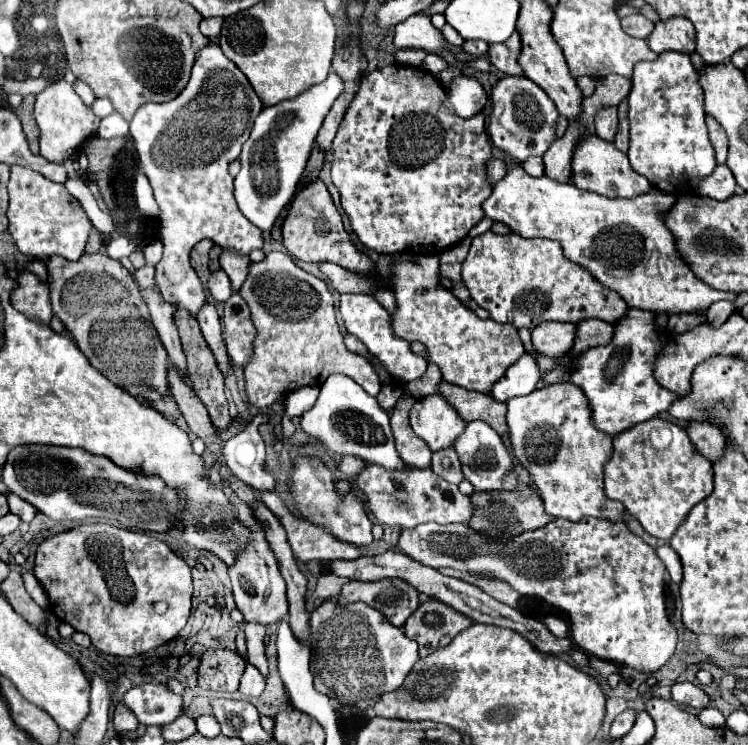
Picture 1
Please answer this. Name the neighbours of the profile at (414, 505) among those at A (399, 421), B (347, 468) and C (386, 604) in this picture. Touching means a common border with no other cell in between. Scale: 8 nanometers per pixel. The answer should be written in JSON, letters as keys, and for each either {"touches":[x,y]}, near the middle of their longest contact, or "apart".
{"A":{"touches":[418,466]},"B":{"touches":[358,472]},"C":"apart"}

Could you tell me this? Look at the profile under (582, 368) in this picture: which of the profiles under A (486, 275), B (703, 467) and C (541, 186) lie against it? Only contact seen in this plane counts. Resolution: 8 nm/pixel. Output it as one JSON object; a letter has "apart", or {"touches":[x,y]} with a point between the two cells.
{"A":{"touches":[623,317]},"B":{"touches":[635,425]},"C":{"touches":[644,310]}}

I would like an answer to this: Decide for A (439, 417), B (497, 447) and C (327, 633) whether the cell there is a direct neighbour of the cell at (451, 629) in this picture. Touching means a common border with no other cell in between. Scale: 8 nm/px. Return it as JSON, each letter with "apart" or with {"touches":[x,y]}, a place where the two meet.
{"A":"apart","B":"apart","C":{"touches":[412,639]}}

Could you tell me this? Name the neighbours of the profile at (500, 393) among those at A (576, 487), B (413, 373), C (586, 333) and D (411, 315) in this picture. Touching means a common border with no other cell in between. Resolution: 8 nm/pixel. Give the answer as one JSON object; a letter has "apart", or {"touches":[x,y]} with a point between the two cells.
{"A":{"touches":[524,394]},"B":"apart","C":"apart","D":{"touches":[505,371]}}

